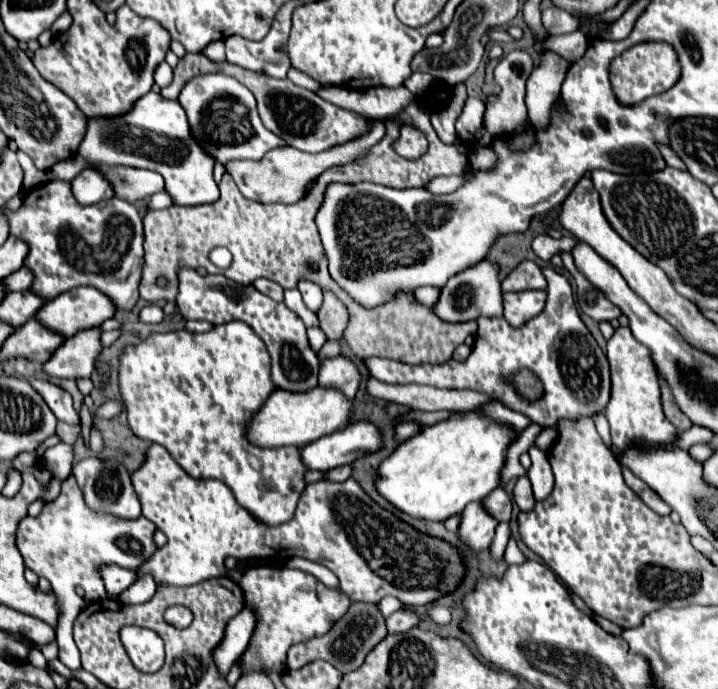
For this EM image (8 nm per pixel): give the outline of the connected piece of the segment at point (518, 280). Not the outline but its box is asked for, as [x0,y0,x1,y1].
[501,261,546,292]

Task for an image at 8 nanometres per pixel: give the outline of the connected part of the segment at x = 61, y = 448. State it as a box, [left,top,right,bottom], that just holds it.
[42,443,74,481]

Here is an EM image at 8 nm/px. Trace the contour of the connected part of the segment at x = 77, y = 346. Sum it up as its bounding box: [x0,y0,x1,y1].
[42,327,102,379]

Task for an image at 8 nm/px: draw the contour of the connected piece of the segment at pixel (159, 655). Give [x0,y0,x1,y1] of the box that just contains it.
[119,625,164,673]

